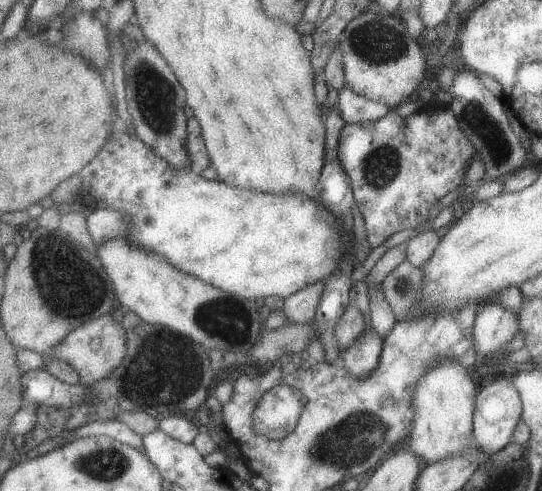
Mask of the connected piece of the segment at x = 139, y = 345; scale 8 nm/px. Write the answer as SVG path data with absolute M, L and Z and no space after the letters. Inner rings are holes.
M128 309L122 311L126 311L120 324L124 327L127 344L126 353L120 363L108 377L86 386L93 395L90 402L69 408L47 405L38 407L36 425L24 435L24 445L16 450L16 453L23 456L26 451L42 441L52 439L62 431L73 431L76 427L95 419L107 421L128 411L144 411L152 417L160 418L170 413L196 411L204 403L214 384L212 379L214 373L210 369L212 365L207 351L196 342L188 341L184 335L170 329L164 331L164 326L146 323ZM160 357L170 357L170 359L164 359L160 363Z

